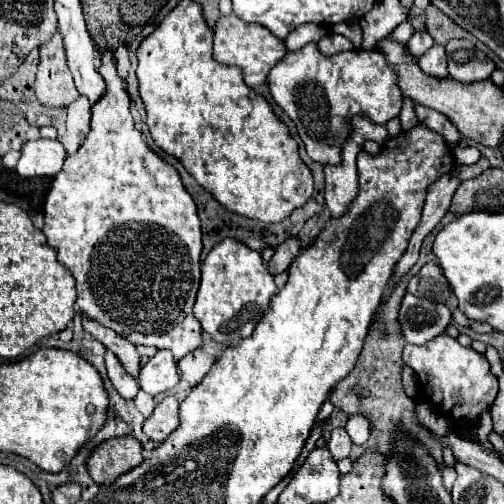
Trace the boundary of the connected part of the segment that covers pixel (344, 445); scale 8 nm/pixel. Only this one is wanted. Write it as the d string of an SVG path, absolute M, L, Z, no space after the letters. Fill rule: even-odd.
M332 429L332 435L328 439L328 449L336 461L348 457L348 453L352 449L352 441L350 441L348 433L344 429Z

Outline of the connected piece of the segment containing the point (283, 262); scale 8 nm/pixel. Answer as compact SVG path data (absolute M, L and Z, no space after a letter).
M296 237L284 241L282 245L276 247L272 259L268 261L268 271L272 275L278 275L278 273L286 271L298 253L300 253L300 245L298 245L298 239Z

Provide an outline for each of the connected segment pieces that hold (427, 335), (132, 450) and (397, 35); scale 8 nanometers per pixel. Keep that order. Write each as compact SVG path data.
M406 293L400 307L400 325L408 343L428 343L436 335L444 333L452 321L452 311L446 303L414 297Z
M132 435L106 439L86 459L90 477L104 485L142 463L142 445Z
M406 19L406 21L402 21L402 23L392 31L392 39L398 39L398 41L406 43L406 41L412 37L412 33L414 33L412 21L410 21L410 19Z

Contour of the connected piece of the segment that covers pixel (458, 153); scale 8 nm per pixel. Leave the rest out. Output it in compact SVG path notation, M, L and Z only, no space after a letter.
M473 146L465 148L455 147L453 149L455 160L461 165L471 165L476 163L482 156L481 152Z

